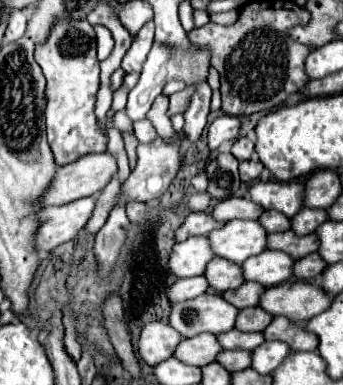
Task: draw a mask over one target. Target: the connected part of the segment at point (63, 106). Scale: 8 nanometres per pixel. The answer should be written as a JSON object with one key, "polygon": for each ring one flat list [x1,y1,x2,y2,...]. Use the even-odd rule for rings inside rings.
{"polygon":[[64,17,56,21,48,39,36,49,36,63,46,77,46,133,56,165,72,163,86,153,102,153,106,149,106,137,94,115,100,65,96,59,96,33,88,19,74,21]]}

